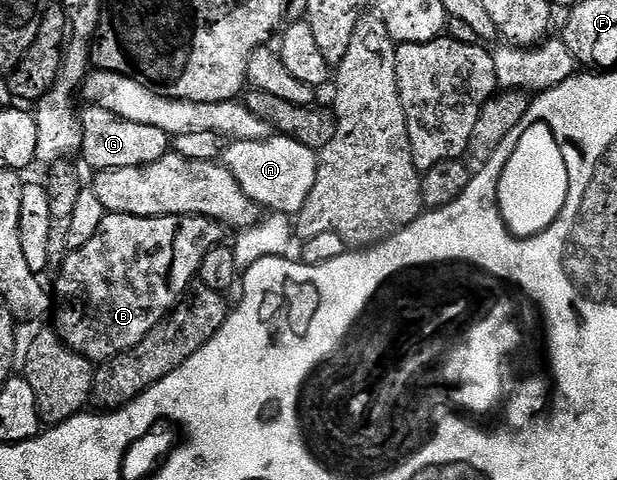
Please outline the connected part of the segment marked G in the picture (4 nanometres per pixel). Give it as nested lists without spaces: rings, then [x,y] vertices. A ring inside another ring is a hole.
[[[93,104],[81,111],[82,148],[80,158],[88,165],[94,166],[95,171],[115,170],[129,166],[147,166],[160,161],[166,154],[171,153],[172,138],[160,128],[152,128],[148,124],[136,124],[108,112],[103,106]]]

